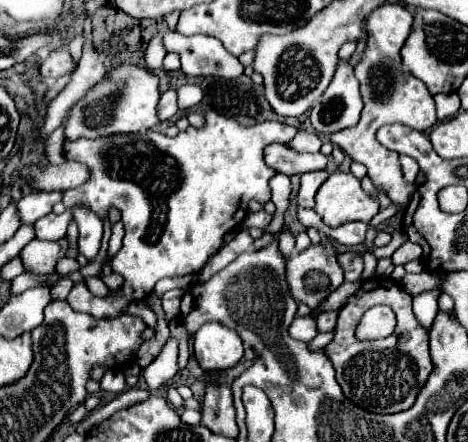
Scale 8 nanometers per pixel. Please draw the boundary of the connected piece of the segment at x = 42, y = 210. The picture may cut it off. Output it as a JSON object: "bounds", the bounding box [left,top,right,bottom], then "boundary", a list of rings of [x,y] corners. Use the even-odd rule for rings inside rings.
{"bounds":[17,191,63,223],"boundary":[[[35,191],[25,195],[19,203],[17,209],[21,213],[23,223],[35,223],[43,215],[51,213],[55,203],[61,203],[63,193],[61,191]]]}

